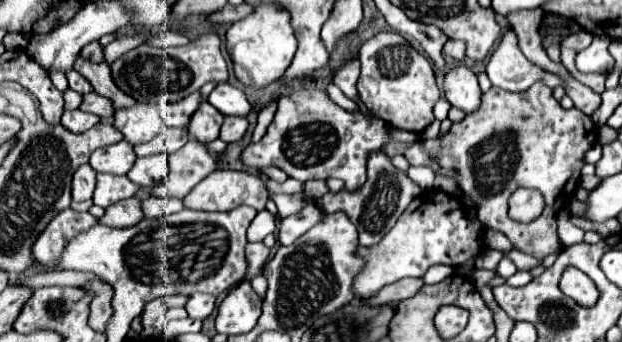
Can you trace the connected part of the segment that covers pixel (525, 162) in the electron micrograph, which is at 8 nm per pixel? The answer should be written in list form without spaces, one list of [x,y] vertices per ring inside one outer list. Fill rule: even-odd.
[[[537,81],[523,93],[497,91],[497,87],[491,87],[483,93],[477,113],[453,123],[443,137],[425,141],[425,159],[423,139],[415,141],[405,151],[405,157],[413,167],[423,165],[433,169],[435,175],[455,179],[459,189],[473,201],[477,217],[485,227],[503,231],[519,251],[543,259],[563,249],[557,237],[555,213],[573,197],[581,167],[585,165],[585,153],[593,143],[595,123],[591,117],[575,107],[565,111],[551,89]],[[517,187],[537,189],[545,199],[545,211],[531,223],[517,223],[507,215],[507,197]]]

